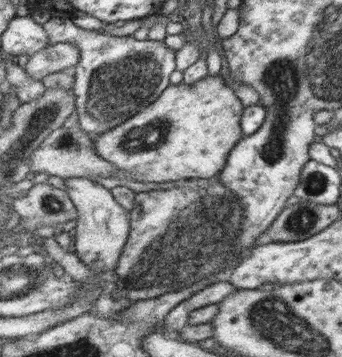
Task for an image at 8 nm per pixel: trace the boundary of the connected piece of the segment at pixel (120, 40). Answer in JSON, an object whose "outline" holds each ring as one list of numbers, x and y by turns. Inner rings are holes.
{"outline":[[51,18,43,25,48,42,74,43,80,49,80,60,74,70,75,107,79,115,79,127,90,134,102,134,128,118,136,116,170,84,170,75,175,71,175,51,164,41,135,40,132,36,118,37,78,28,71,18]]}

